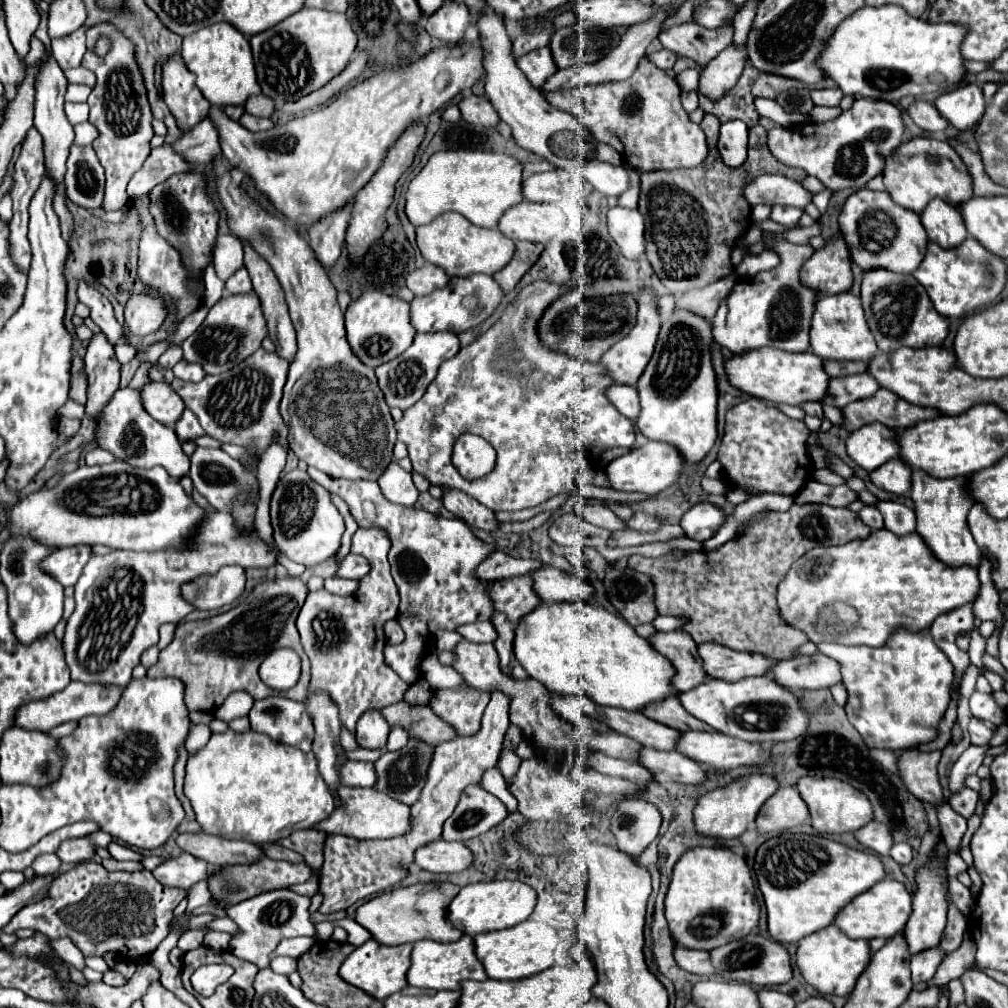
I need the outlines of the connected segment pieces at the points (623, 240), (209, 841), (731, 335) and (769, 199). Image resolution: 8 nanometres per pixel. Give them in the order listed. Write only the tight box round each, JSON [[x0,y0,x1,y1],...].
[[607,205,645,259],[177,831,261,867],[709,239,815,353],[743,175,811,209]]

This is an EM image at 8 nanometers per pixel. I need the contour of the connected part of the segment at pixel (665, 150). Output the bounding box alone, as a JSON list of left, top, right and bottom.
[547,57,707,173]

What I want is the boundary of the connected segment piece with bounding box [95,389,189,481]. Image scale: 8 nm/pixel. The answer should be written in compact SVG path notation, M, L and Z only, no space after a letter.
M115 391L113 399L103 407L101 417L97 419L95 427L95 443L115 455L115 459L125 461L133 467L151 469L151 467L165 467L167 473L179 481L189 473L189 457L183 453L179 439L175 437L173 427L165 427L163 423L155 421L141 405L139 391Z

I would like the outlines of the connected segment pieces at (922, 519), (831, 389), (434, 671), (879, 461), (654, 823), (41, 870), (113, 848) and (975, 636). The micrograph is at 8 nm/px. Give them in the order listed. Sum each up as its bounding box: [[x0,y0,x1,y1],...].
[[911,471,981,567],[823,373,879,407],[421,653,465,689],[847,425,897,471],[611,799,661,859],[31,855,61,875],[107,841,139,861],[969,629,985,671]]

